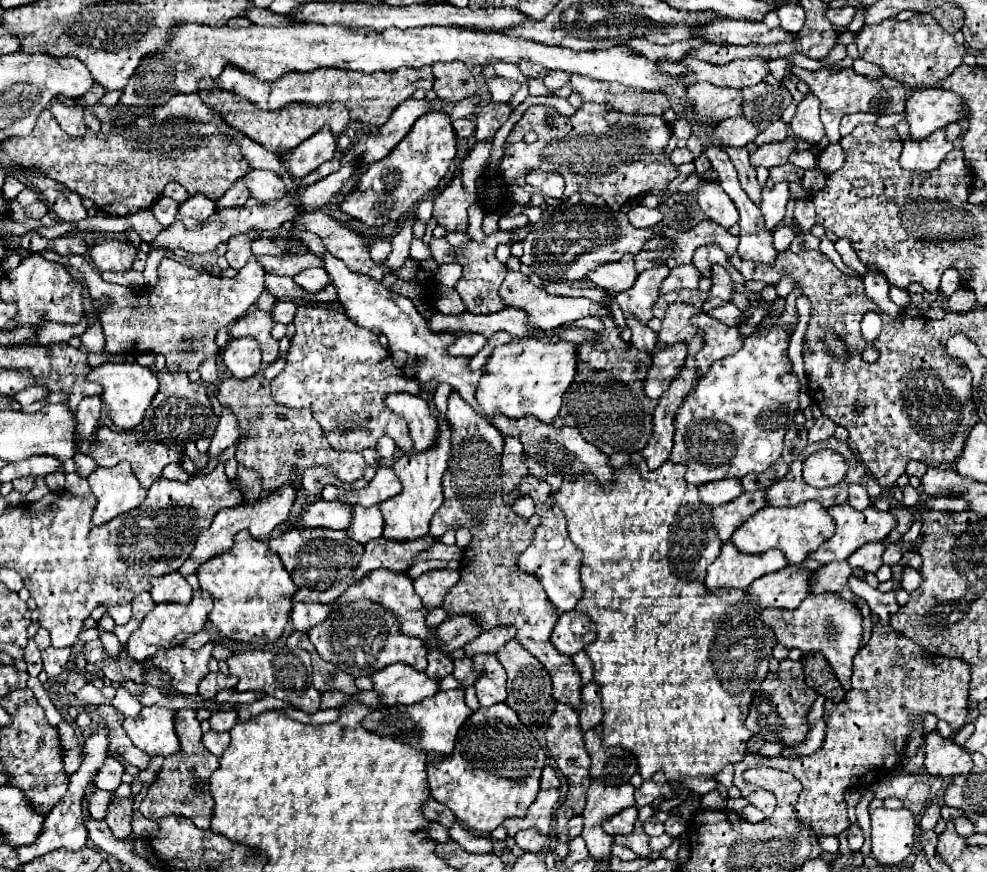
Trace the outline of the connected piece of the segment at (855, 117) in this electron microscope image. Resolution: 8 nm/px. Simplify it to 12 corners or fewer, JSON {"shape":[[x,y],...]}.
{"shape":[[864,112],[844,116],[840,136],[848,136],[858,124],[876,122]]}

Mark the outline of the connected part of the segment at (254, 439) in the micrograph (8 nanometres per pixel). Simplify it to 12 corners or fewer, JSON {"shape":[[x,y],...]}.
{"shape":[[226,378],[236,460],[262,484],[300,488],[306,468],[362,478],[308,410],[272,400],[270,382]]}

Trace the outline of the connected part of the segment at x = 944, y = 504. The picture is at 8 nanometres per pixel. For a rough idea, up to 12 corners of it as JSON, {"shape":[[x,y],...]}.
{"shape":[[931,497],[917,510],[963,512],[968,502],[962,498]]}

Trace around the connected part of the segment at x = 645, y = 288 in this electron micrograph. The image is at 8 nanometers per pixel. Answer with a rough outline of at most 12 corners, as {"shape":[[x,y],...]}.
{"shape":[[670,268],[644,270],[628,292],[614,294],[626,318],[644,324]]}

